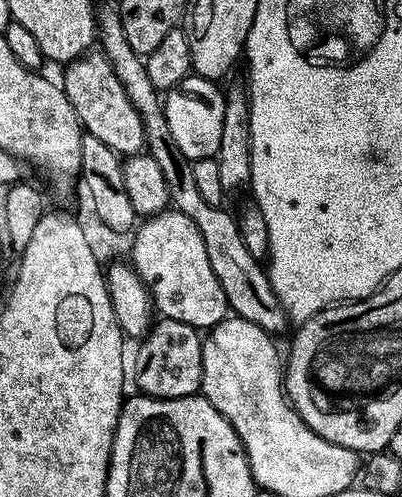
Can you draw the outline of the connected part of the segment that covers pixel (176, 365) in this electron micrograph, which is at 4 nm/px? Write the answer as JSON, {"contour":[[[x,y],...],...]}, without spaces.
{"contour":[[[159,317],[141,339],[142,347],[134,358],[138,369],[138,386],[143,395],[152,398],[187,398],[202,389],[201,354],[203,335],[180,320]]]}

